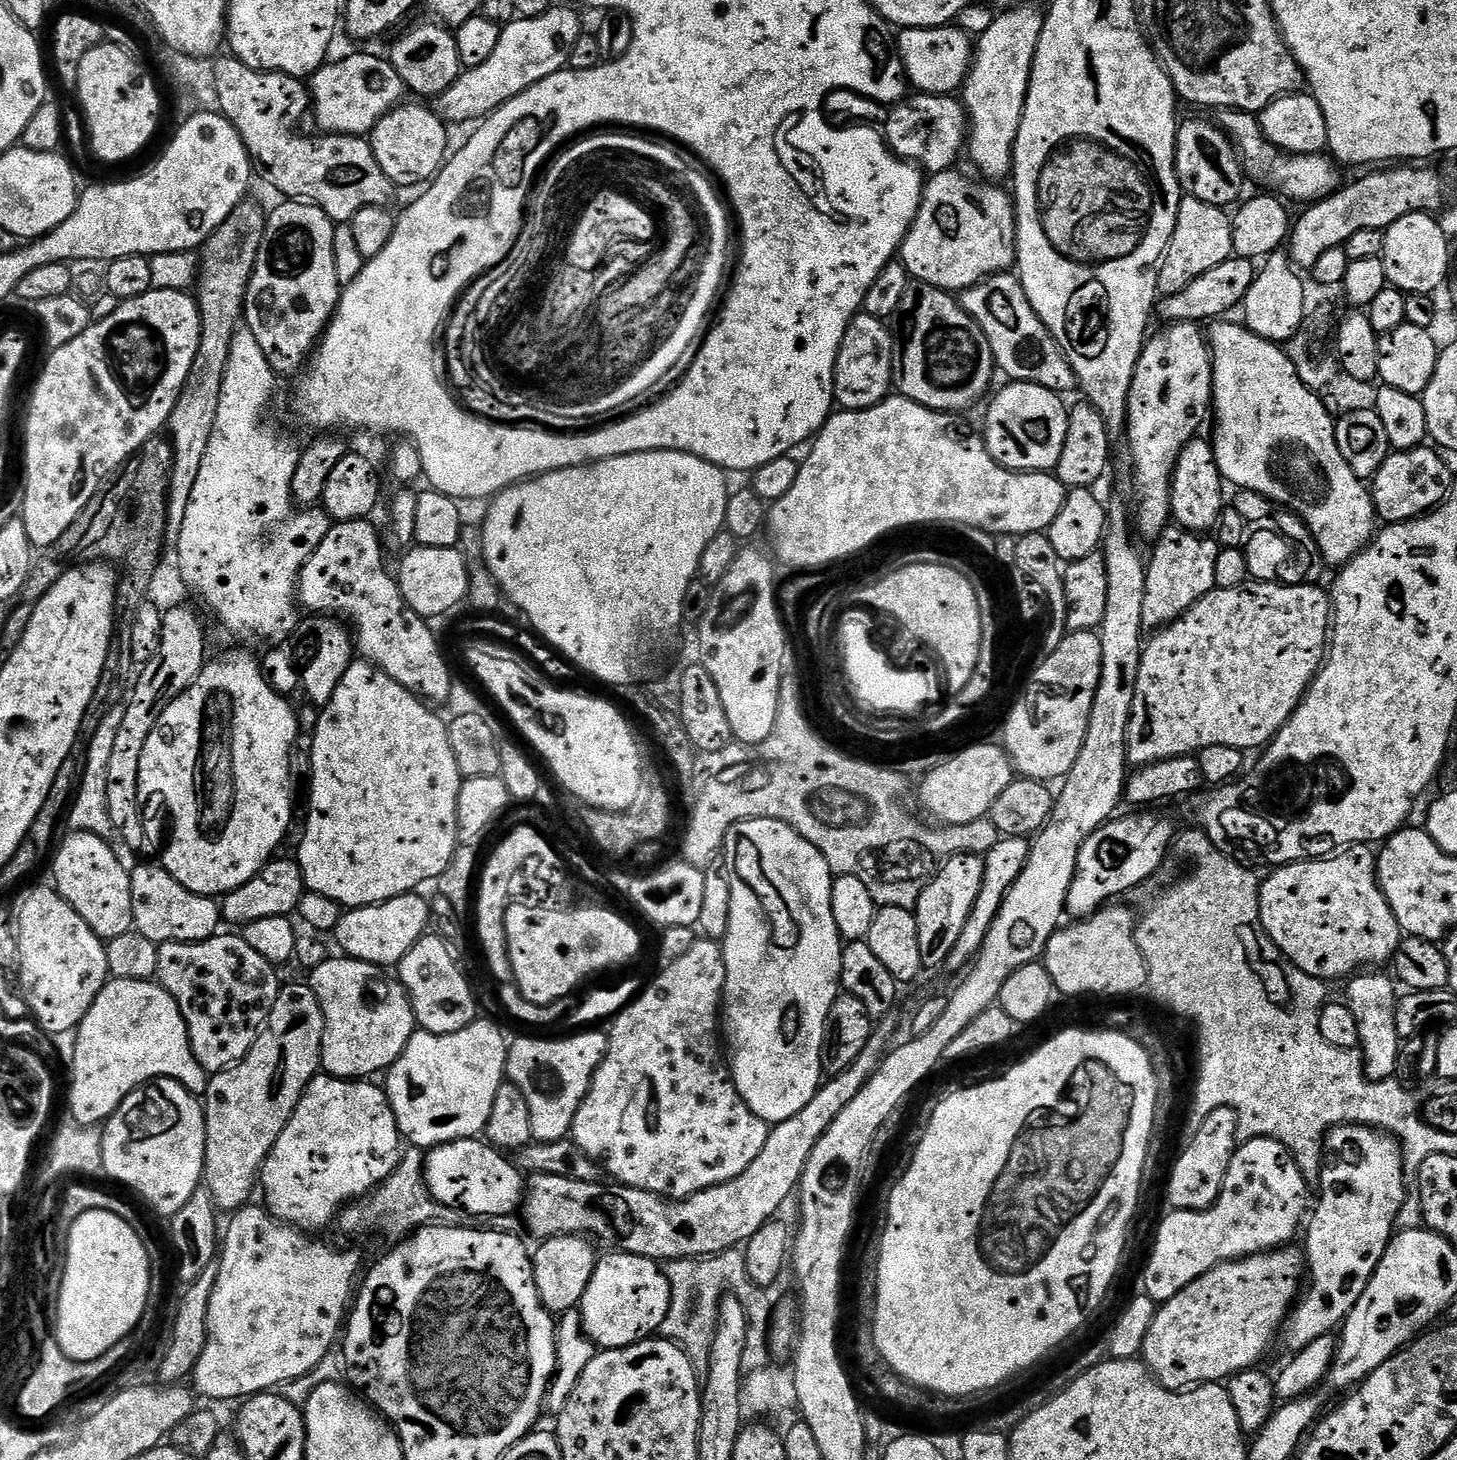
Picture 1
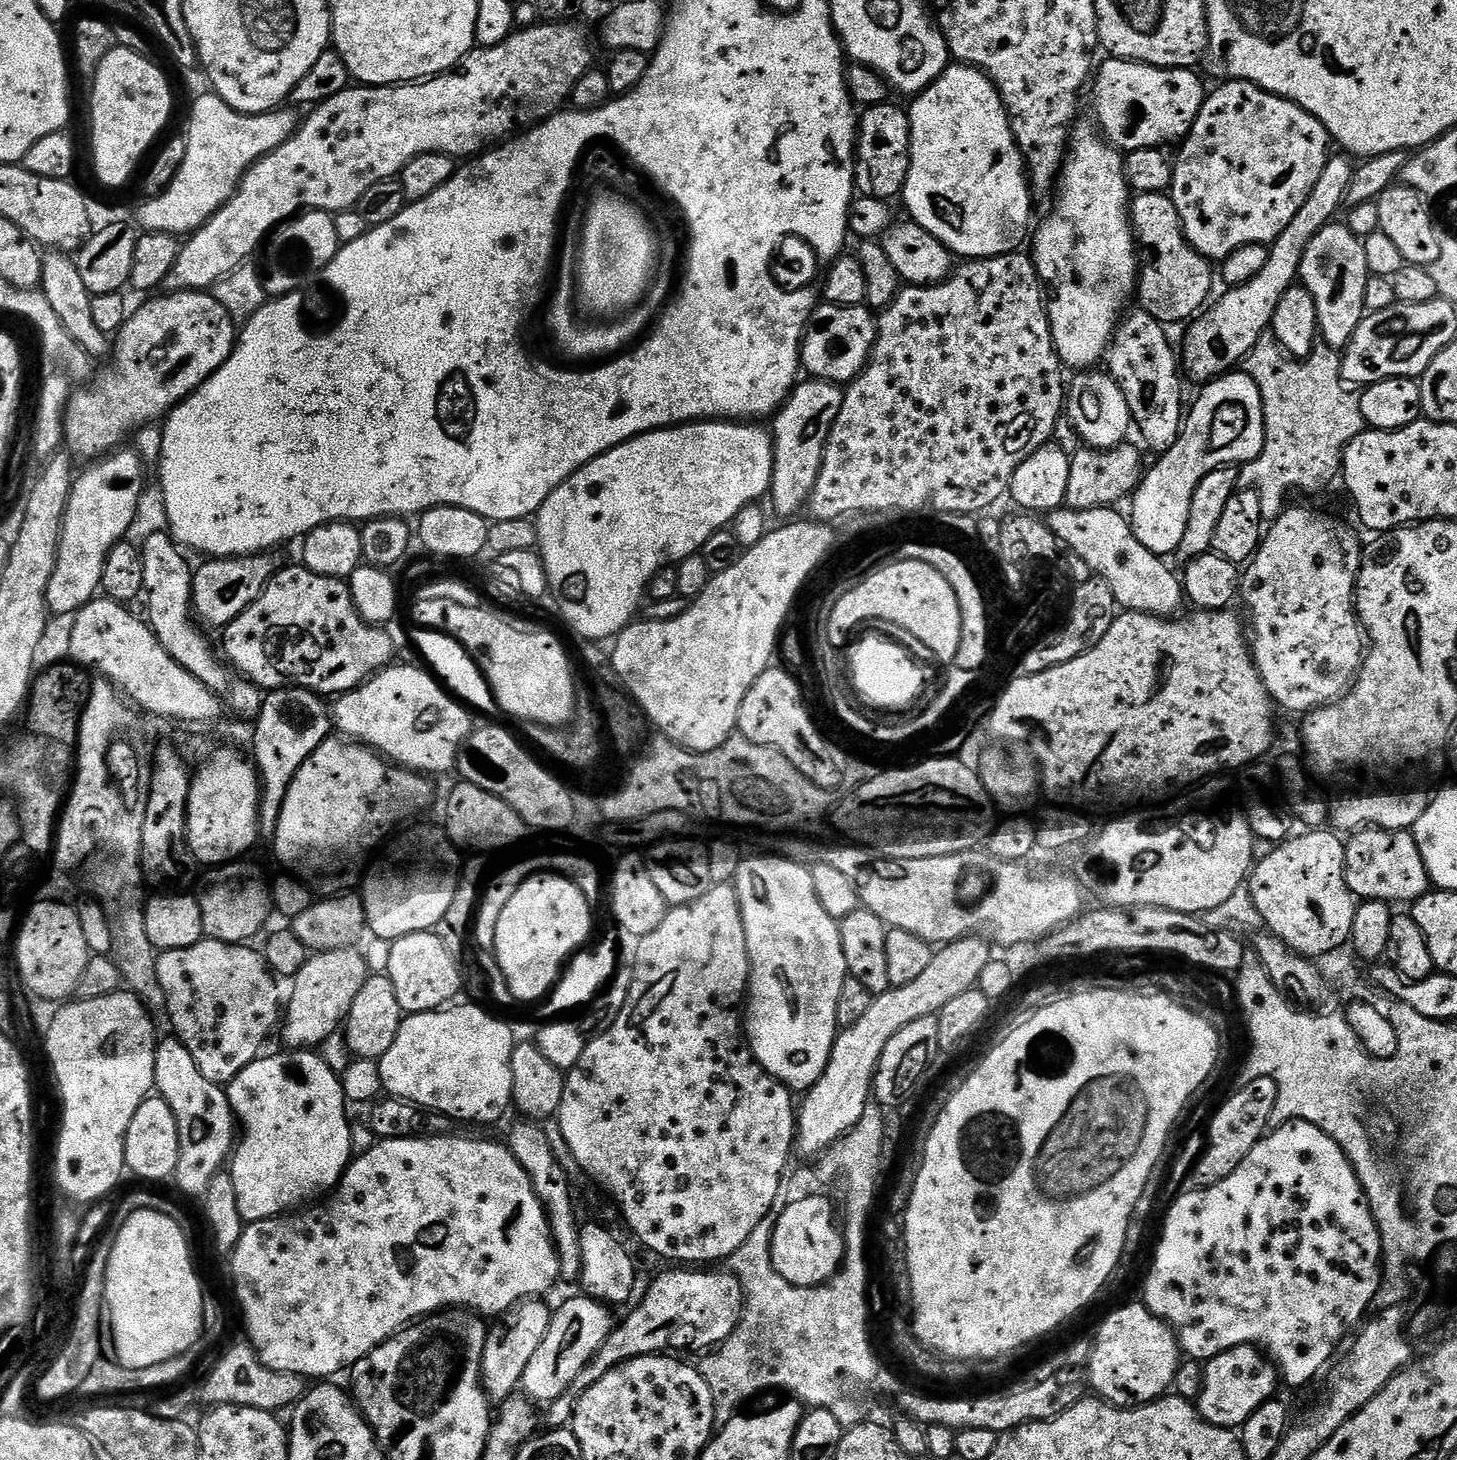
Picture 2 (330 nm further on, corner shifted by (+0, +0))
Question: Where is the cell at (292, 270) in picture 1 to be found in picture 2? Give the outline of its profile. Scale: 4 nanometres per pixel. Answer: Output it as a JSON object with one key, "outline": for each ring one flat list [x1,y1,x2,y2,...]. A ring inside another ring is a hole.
{"outline":[[305,210,284,221,269,235,263,249,265,269,263,268,262,279,265,293,275,298,297,291,309,279,310,274,321,272,336,257,341,247,329,213]]}

